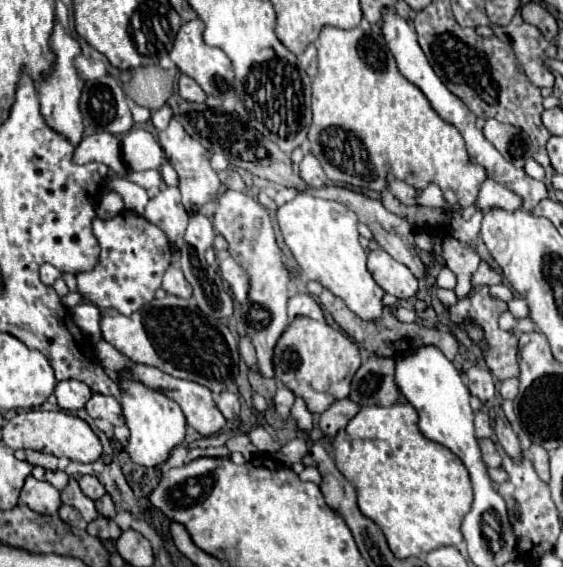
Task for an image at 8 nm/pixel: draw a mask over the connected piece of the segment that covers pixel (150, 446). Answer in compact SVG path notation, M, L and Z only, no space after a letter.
M122 373L122 409L126 417L126 425L130 429L128 439L128 455L136 465L142 467L158 467L168 461L170 451L184 441L186 435L186 417L178 403L162 395L160 391L148 389L146 385L134 381L128 377L128 373Z

